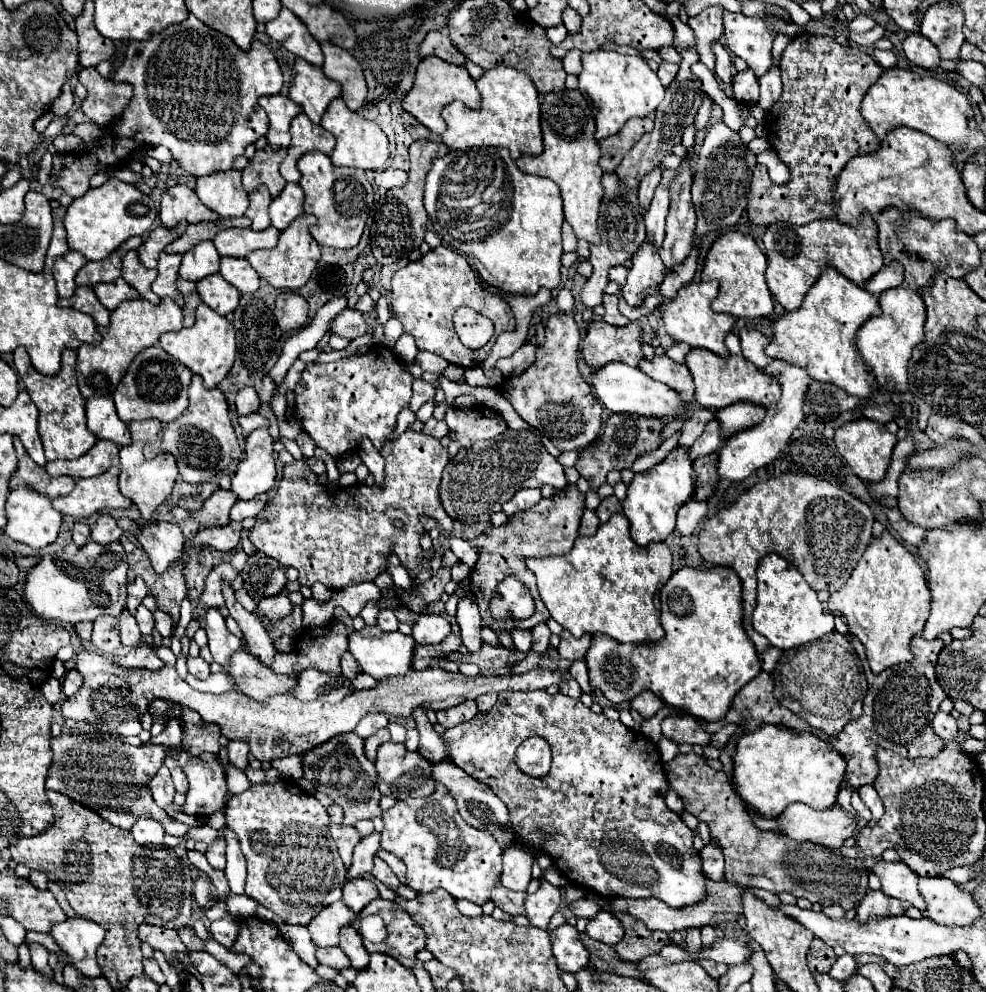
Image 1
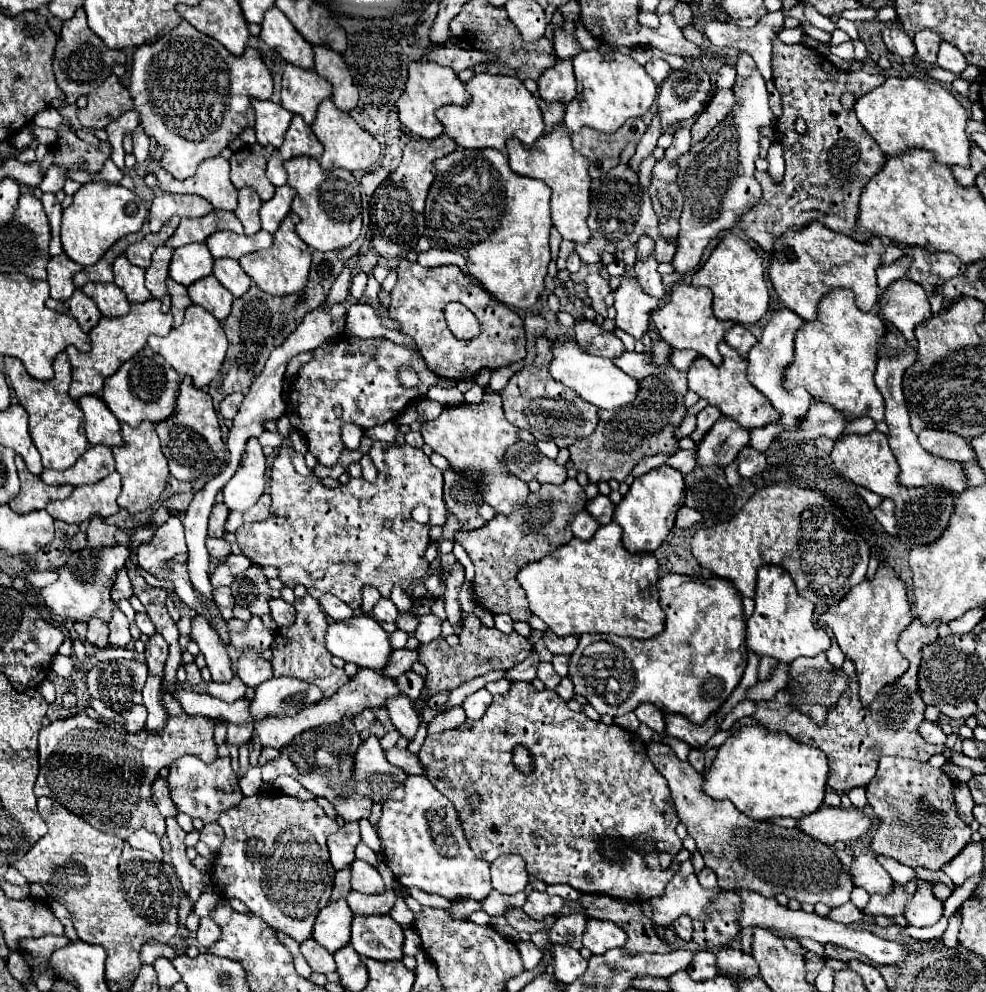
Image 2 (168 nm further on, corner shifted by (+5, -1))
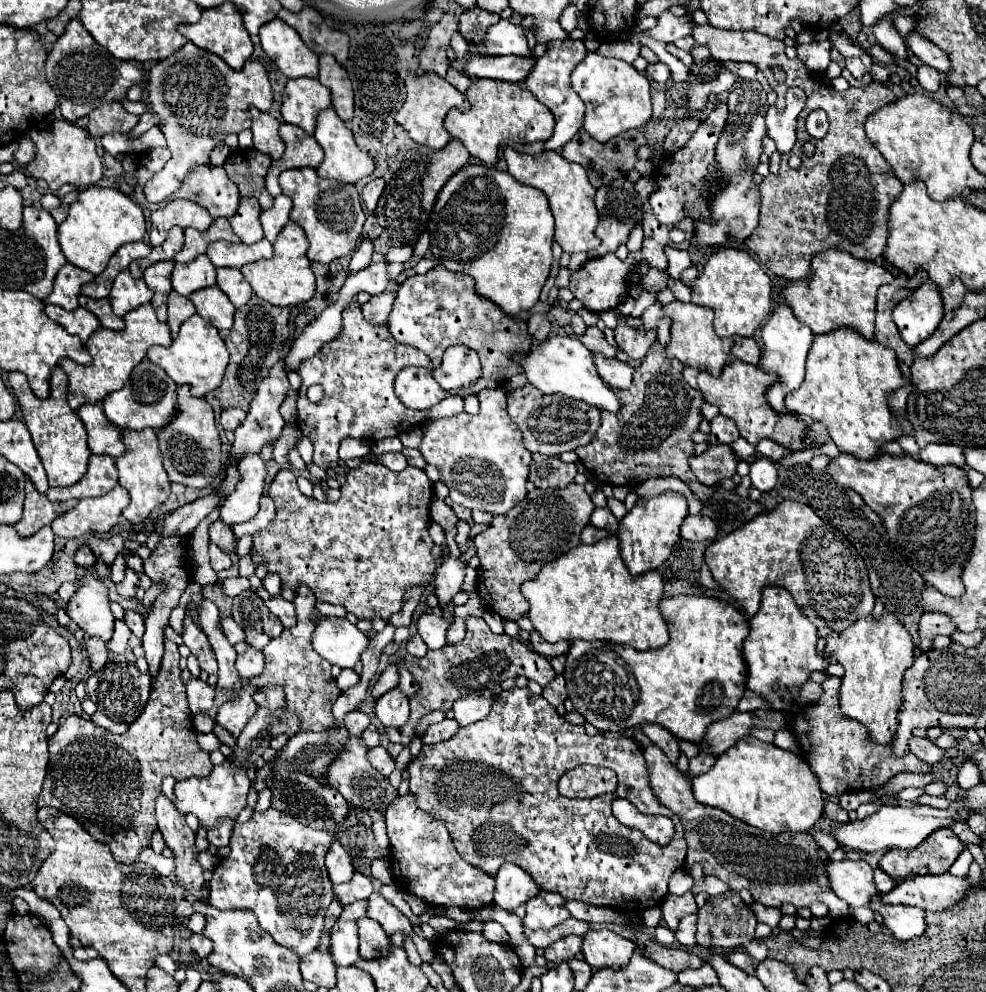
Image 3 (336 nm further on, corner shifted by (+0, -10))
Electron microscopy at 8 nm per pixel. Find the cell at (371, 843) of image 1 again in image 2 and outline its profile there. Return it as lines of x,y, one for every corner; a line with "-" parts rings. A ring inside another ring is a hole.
344,867
334,877
334,889
332,889
330,901
344,899
348,893
350,893
350,867

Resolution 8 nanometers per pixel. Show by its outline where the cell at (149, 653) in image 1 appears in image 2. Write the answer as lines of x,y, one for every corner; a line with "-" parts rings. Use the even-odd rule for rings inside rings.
106,661
96,663
86,673
88,693
100,699
114,711
128,711
132,705
142,703
142,687
148,677
144,661

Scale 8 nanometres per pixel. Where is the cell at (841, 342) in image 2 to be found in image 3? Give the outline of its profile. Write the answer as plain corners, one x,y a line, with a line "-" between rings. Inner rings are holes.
843,326
815,336
807,356
805,380
801,388
787,394
785,404
799,416
823,422
841,452
869,460
881,452
883,442
911,434
911,424
893,420
887,406
889,392
903,384
907,380
899,376
895,350

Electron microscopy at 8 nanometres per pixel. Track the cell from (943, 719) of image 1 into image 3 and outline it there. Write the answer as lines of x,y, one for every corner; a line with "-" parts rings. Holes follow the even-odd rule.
911,738
909,740
909,750
923,762
929,762
929,764
935,764
935,762
941,762
943,756
945,756
945,750
935,746
929,738

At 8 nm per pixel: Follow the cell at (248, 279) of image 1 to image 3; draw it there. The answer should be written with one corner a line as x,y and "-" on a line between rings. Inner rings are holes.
217,268
217,286
229,296
235,308
245,306
253,296
249,282
237,268

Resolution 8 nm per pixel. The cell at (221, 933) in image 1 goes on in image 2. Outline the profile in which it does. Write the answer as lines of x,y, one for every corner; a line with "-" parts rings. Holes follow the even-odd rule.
200,919
200,925
198,925
198,931
196,931
196,939
198,939
198,945
208,949
212,943
216,943
216,939
220,937
220,927
212,921
212,919

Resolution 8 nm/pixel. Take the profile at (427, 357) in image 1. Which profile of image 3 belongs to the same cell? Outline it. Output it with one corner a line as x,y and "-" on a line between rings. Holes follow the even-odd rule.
383,292
379,296
371,296
371,300
361,306
365,320
369,324
373,324
373,326
387,326
389,314
393,310
393,300
395,300
395,296
391,292

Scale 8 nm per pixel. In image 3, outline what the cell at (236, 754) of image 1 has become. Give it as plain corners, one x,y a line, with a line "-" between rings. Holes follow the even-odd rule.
243,680
243,692
237,702
225,702
217,712
217,724
223,726
233,738
239,738
243,726
249,722
249,718
255,714
257,704
253,702
253,692
257,688
249,686
247,680

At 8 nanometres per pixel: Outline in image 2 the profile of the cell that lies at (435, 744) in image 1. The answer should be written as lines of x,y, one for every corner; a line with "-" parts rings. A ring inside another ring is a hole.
402,693
398,695
398,699
388,699
386,701
386,711
388,711
388,717
390,721
394,723
394,727
410,741
414,739
414,733
420,725
420,719
414,711
414,705
412,701

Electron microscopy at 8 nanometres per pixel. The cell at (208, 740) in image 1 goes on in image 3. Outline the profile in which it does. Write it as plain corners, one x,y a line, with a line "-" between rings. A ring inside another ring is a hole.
165,638
165,654
161,662
159,676
153,678
153,688
149,702
145,710
141,712
139,720
131,724
131,728
117,736
111,734
105,728
95,726
91,720
69,716
59,730
49,738
49,766
47,776
43,782
43,790
39,794
39,808
53,806
67,816
75,818
85,830
99,842
107,844
113,852
113,858
117,862
137,862
139,848
145,848
151,844
151,836
157,830
155,820
155,798
161,792
161,780
165,776
175,776
177,780
187,778
205,778
213,770
209,752
205,752
197,742
197,730
191,722
191,710
187,706
187,694
185,694
185,682
181,680
181,668
179,668
179,650
177,644

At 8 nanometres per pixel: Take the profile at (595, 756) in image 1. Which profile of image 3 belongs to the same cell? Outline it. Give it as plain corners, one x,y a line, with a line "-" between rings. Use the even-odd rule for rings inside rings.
511,688
497,694
493,698
493,710
485,720
461,728
443,744
423,746
421,754
409,764
409,782
409,790
417,794
419,806
425,812
433,812
431,816
447,824
455,848
463,860
471,862
489,876
495,876
505,862
517,864
541,890
557,892
565,900
583,900
593,906
641,914
643,910
655,908
663,902
667,896
669,878
685,862
687,842
681,818
667,810
667,806
663,806
653,794
641,746
629,736
589,736
583,726
567,722
557,714
555,706
527,688
-
579,764
611,768
615,774
619,774
617,790
613,794
601,794
587,800
561,796
557,790
559,778
-
615,798
629,800
643,814
669,816
675,824
673,840
667,846
659,846
643,832
623,826
611,812

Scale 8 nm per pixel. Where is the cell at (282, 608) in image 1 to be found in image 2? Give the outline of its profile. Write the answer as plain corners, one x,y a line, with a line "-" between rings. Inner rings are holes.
253,615
250,621
243,622
239,619
232,618
227,622
230,644
240,651
264,651
270,647
272,639
274,639
274,633
270,633
260,617

